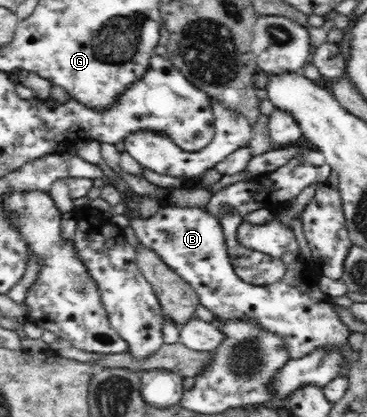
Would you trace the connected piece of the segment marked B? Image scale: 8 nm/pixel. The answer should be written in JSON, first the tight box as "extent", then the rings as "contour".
{"extent":[131,203,349,360],"contour":[[[163,203],[150,218],[131,219],[131,228],[140,245],[153,250],[173,271],[177,272],[199,296],[200,303],[217,319],[237,319],[249,316],[267,331],[276,332],[287,343],[292,360],[301,359],[329,343],[347,343],[349,327],[333,310],[333,301],[317,285],[317,274],[301,254],[293,230],[274,217],[271,221],[253,225],[243,221],[241,243],[251,250],[279,258],[287,267],[284,277],[266,286],[245,283],[235,273],[226,247],[221,224],[205,208]]]}

